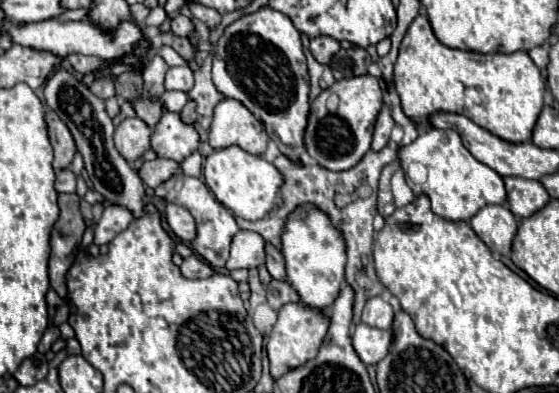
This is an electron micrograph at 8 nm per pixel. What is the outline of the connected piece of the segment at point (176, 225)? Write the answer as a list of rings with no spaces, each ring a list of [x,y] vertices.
[[[167,203],[165,217],[167,217],[167,223],[169,223],[171,231],[181,241],[191,241],[195,237],[195,219],[185,207],[175,205],[175,203]]]

